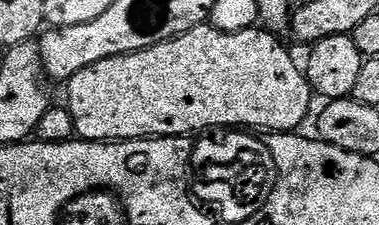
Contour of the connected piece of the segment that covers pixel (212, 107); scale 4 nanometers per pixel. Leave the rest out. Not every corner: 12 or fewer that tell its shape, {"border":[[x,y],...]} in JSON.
{"border":[[209,23],[68,82],[74,131],[121,142],[292,132],[279,37]]}

